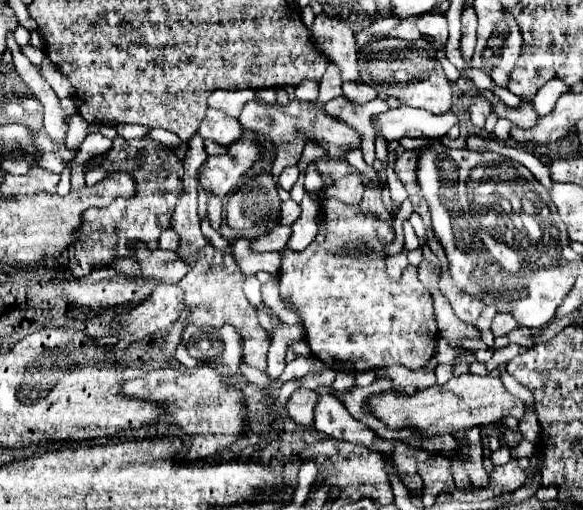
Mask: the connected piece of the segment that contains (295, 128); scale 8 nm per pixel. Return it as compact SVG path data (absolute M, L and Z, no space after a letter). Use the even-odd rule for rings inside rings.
M255 98L255 100L245 104L245 108L241 112L241 124L243 124L245 130L263 134L269 140L273 140L277 158L273 162L271 172L273 172L275 178L279 176L281 168L287 168L287 166L293 166L293 164L299 162L299 150L305 148L309 138L319 140L319 144L323 148L327 148L331 154L341 154L341 150L359 148L359 144L361 144L361 136L359 136L357 130L353 130L349 124L345 124L339 118L331 118L325 110L317 108L313 102L294 100L283 107L279 104L267 104L267 102Z

